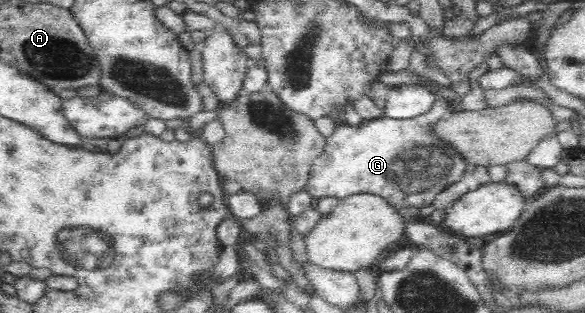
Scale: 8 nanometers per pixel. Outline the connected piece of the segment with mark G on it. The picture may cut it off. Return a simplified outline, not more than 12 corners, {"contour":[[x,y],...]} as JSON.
{"contour":[[428,112],[337,123],[306,193],[375,194],[420,209],[460,182],[466,158]]}

